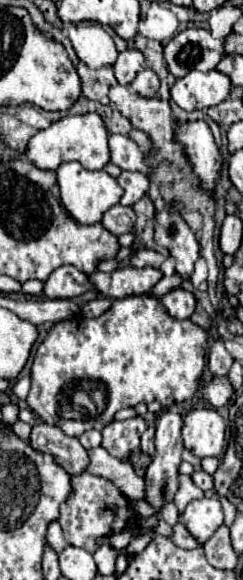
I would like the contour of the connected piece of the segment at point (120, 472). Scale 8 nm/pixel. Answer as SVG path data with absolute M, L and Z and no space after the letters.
M102 447L90 449L88 451L88 459L90 459L90 463L86 467L86 473L110 479L132 501L144 499L144 495L146 495L146 483L144 483L144 479L140 479L134 473L134 469L132 469L130 463L124 463L124 461L112 457Z

